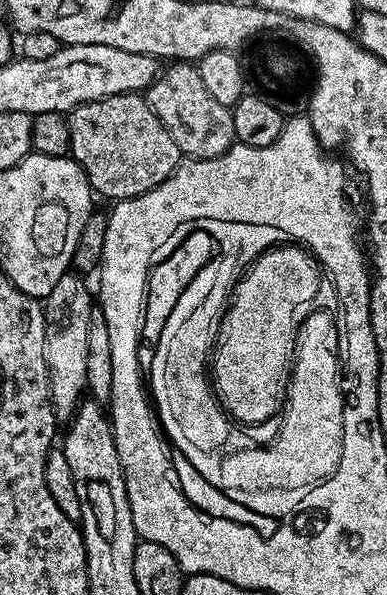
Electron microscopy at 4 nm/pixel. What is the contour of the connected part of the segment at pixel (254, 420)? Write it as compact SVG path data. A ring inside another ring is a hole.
M286 243L266 251L254 266L251 264L241 274L235 284L212 350L212 388L218 403L234 421L246 427L261 426L266 423L261 421L268 420L273 413L275 416L281 410L286 399L286 387L290 383L290 367L295 360L294 345L299 344L298 328L312 311L313 305L310 304L318 293L320 269L305 248Z

